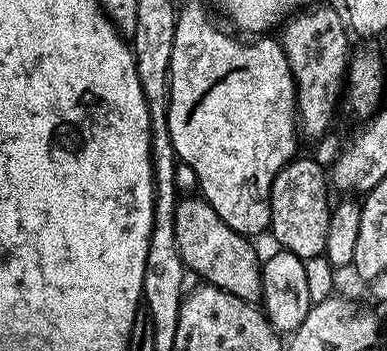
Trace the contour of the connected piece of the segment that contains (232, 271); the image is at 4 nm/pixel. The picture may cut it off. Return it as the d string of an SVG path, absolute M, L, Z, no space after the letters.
M187 194L178 201L175 214L176 242L180 258L193 273L203 276L214 288L223 288L237 298L258 301L263 294L263 273L260 257L255 257L255 248L248 237L237 234L209 206L209 202L195 194Z

